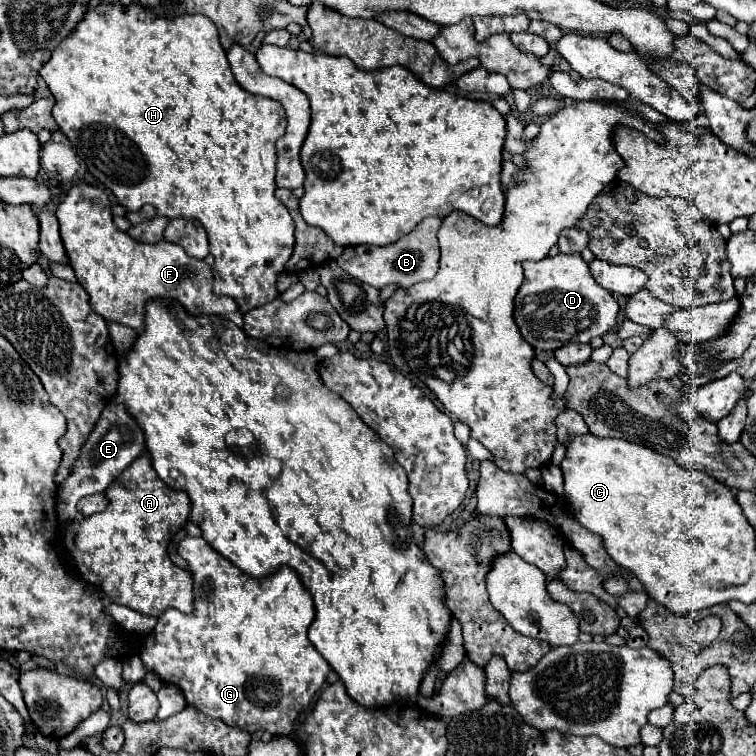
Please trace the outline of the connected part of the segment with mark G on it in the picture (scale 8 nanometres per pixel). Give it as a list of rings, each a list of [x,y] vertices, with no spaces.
[[[191,536],[179,542],[177,552],[187,560],[195,580],[195,608],[191,614],[169,608],[157,618],[157,626],[147,634],[141,646],[143,664],[163,682],[179,686],[187,704],[211,718],[223,720],[227,726],[237,726],[249,734],[269,732],[273,736],[295,736],[295,724],[301,712],[311,704],[331,672],[327,660],[307,638],[315,608],[297,572],[285,566],[269,578],[247,576],[207,546],[203,538]]]

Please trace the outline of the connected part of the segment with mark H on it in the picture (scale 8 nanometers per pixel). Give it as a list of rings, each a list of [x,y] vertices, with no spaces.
[[[105,2],[85,14],[85,18],[77,24],[75,32],[53,50],[53,56],[41,68],[39,74],[43,76],[51,94],[57,100],[53,108],[53,116],[55,116],[55,122],[59,124],[59,130],[75,146],[77,154],[87,164],[87,170],[117,196],[119,204],[123,204],[129,212],[137,212],[145,204],[151,204],[155,206],[159,216],[167,216],[171,220],[173,218],[193,220],[205,228],[205,232],[209,234],[211,254],[215,258],[213,292],[217,296],[235,298],[241,314],[247,314],[249,310],[259,308],[265,302],[271,302],[273,298],[279,296],[277,278],[281,272],[285,272],[285,264],[293,256],[293,246],[295,246],[293,218],[285,210],[285,204],[281,204],[281,200],[275,198],[275,188],[277,188],[275,186],[275,142],[283,136],[287,126],[285,110],[275,100],[253,96],[235,82],[231,74],[231,66],[227,62],[227,54],[219,42],[217,28],[213,26],[213,22],[209,22],[209,18],[199,14],[187,14],[187,16],[181,14],[177,18],[155,18],[147,8],[133,2],[129,6],[121,6],[119,2]]]

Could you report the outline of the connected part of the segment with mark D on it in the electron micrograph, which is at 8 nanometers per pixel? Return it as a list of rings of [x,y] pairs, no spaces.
[[[557,254],[555,258],[543,258],[539,262],[525,262],[525,280],[515,296],[515,322],[521,336],[535,350],[557,350],[569,342],[589,342],[593,336],[603,336],[605,332],[617,328],[619,304],[609,290],[599,286],[589,272],[587,262],[579,254]]]

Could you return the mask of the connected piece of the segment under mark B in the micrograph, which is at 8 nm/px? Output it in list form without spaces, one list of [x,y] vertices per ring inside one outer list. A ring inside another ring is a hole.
[[[429,216],[421,220],[405,238],[397,240],[389,246],[347,246],[343,254],[337,258],[337,264],[351,274],[353,278],[381,290],[389,284],[395,284],[399,288],[409,288],[417,282],[431,280],[439,268],[439,244],[437,244],[437,232],[439,232],[441,220],[435,216]]]

